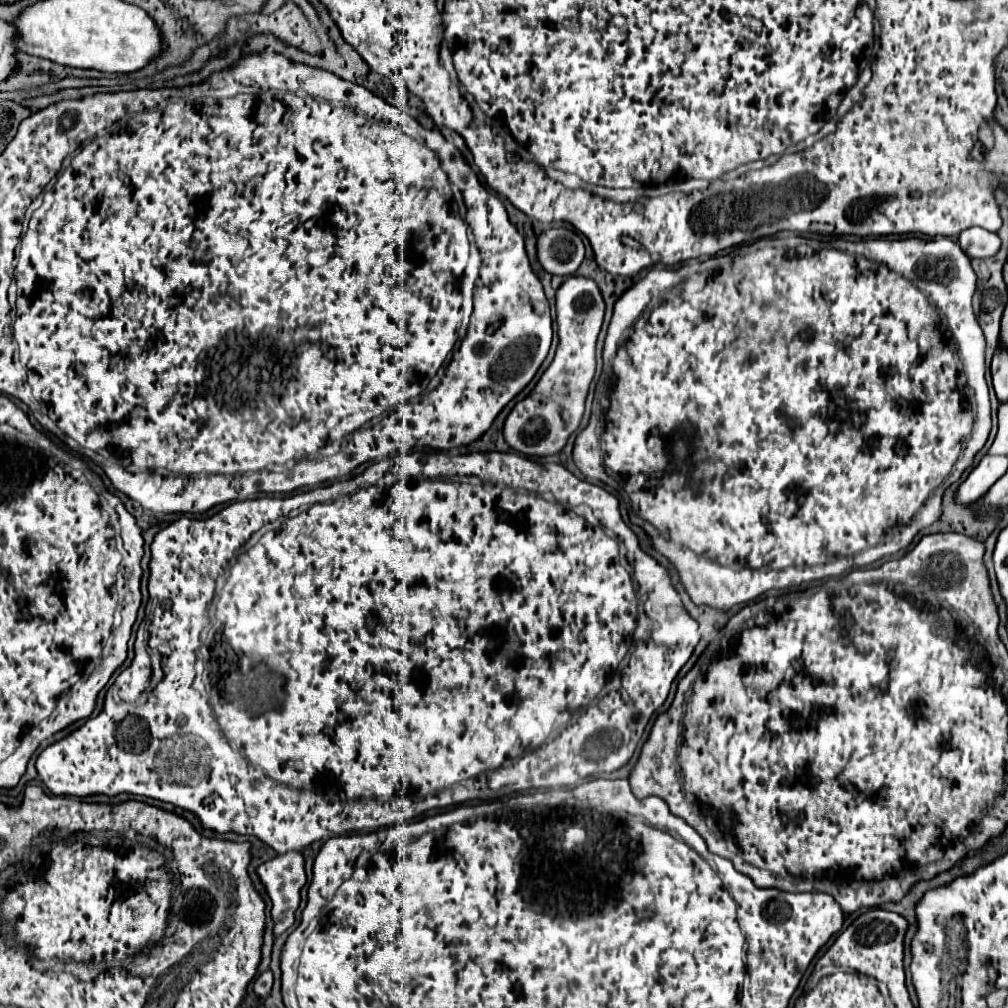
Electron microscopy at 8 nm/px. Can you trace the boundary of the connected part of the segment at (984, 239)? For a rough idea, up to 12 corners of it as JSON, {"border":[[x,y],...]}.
{"border":[[982,227],[958,235],[968,257],[992,257],[1000,239]]}

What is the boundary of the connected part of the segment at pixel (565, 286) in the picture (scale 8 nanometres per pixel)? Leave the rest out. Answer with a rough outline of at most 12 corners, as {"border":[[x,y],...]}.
{"border":[[594,279],[556,291],[558,349],[504,423],[528,457],[578,429],[604,299]]}

